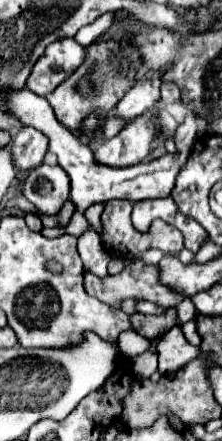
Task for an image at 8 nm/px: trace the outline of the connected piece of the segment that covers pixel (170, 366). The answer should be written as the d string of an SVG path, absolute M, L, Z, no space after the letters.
M174 326L170 332L162 334L160 340L156 340L156 352L160 354L158 358L158 370L160 374L168 374L168 372L176 372L182 366L186 366L190 360L202 358L200 348L192 346L182 330L178 326Z

